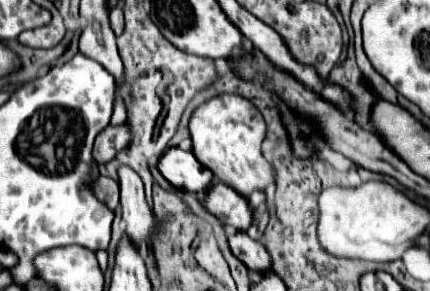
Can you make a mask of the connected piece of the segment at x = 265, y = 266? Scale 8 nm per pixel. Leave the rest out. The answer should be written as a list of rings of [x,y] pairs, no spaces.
[[[246,233],[230,235],[228,241],[230,241],[232,253],[244,265],[248,265],[250,271],[254,271],[258,275],[264,275],[264,273],[268,273],[272,269],[272,257],[268,255],[268,251],[260,243],[256,243],[254,239],[250,239]]]

